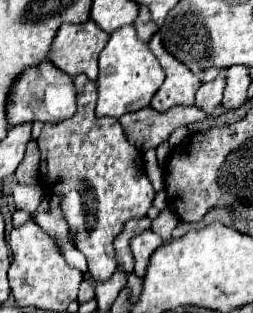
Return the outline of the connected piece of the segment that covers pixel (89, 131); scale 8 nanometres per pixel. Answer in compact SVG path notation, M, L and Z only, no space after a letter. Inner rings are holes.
M85 74L75 76L75 88L77 88L77 112L73 118L63 120L59 124L45 124L41 138L37 140L41 150L41 178L51 180L49 192L63 192L63 214L71 228L75 228L77 234L77 250L81 250L89 264L89 274L95 282L107 282L115 268L115 248L113 240L123 230L123 224L137 216L147 216L147 210L153 202L155 190L143 170L143 158L139 150L127 142L125 132L117 118L97 118L95 116L95 104L97 104L97 84L89 80Z

